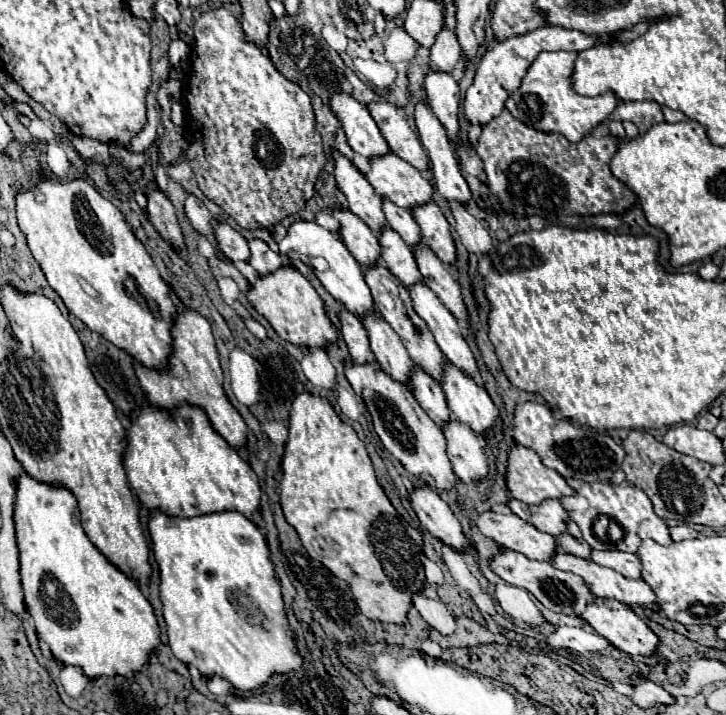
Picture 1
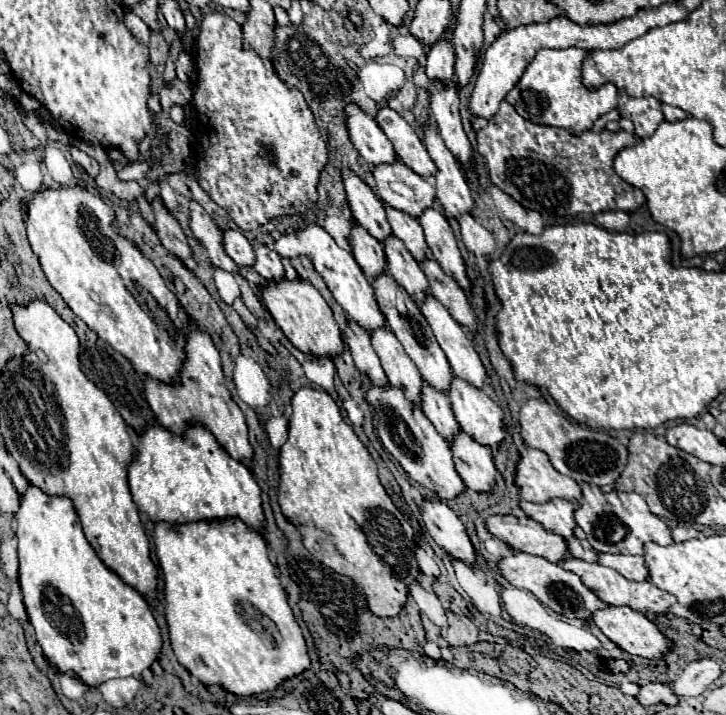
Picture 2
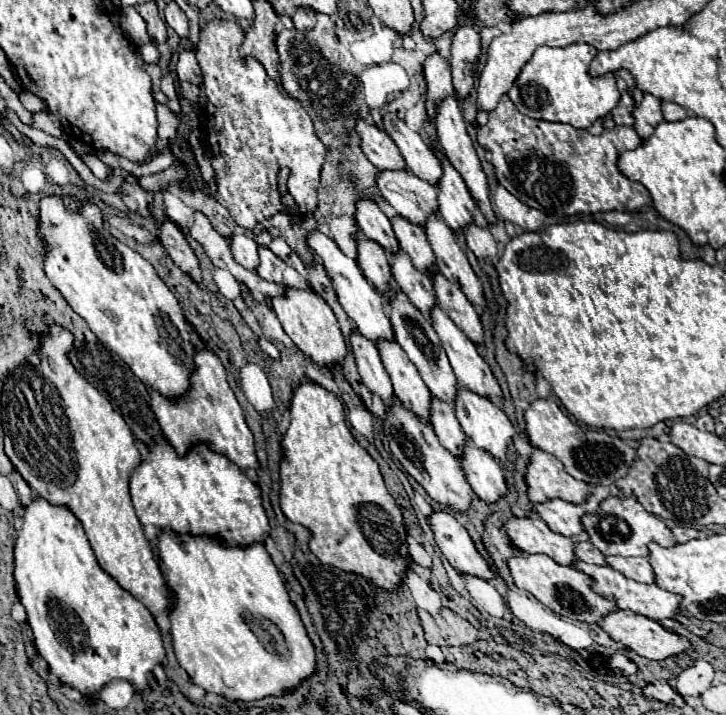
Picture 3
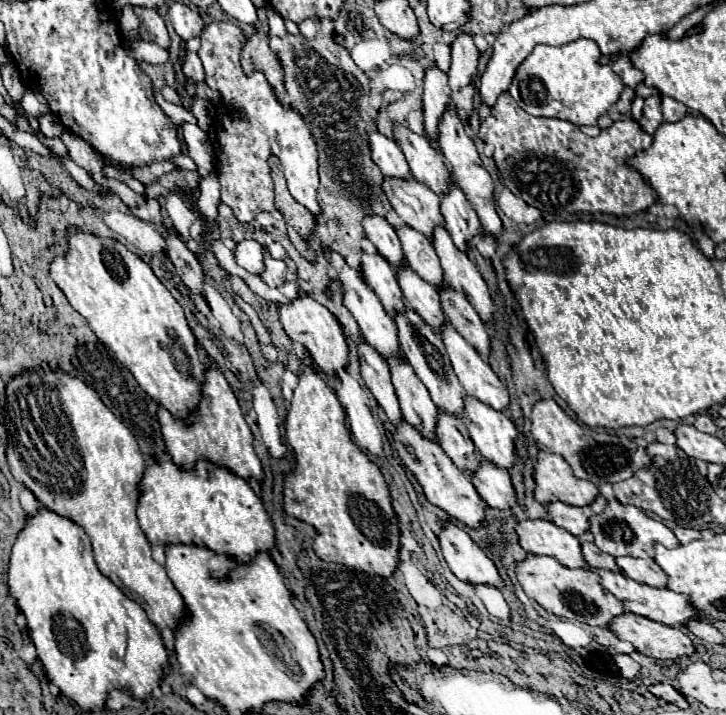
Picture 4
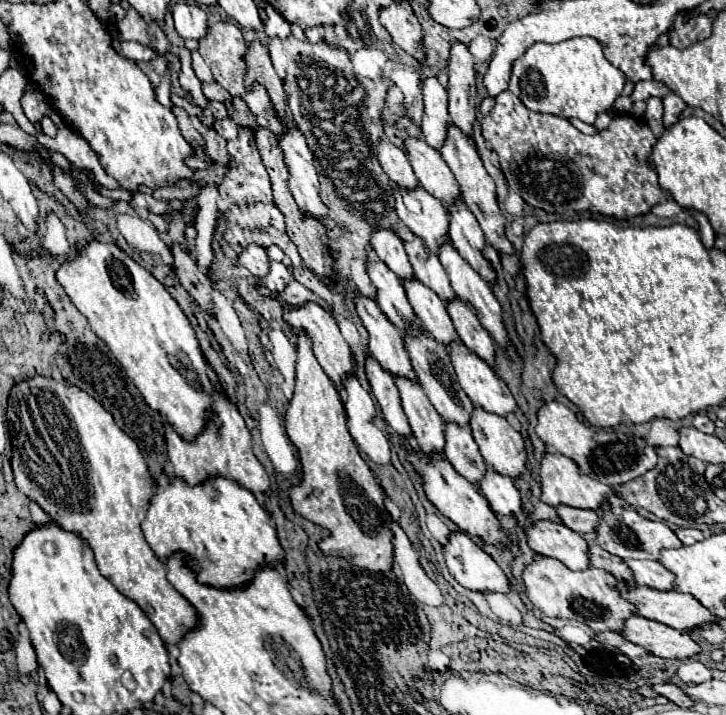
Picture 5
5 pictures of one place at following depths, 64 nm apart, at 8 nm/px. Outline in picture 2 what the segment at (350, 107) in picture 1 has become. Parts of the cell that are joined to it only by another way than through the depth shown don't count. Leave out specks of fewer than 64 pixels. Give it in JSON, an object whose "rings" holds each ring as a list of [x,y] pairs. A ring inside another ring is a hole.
{"rings":[[[346,104],[346,126],[350,140],[358,154],[370,162],[370,164],[386,164],[396,160],[396,152],[392,148],[392,142],[384,136],[380,126],[374,118],[370,118],[366,112],[362,112],[356,104]]]}

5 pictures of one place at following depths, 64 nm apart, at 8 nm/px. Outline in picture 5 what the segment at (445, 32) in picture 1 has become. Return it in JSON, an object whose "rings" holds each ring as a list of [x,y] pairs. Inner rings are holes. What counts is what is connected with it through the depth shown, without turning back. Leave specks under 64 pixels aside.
{"rings":[[[436,76],[424,80],[424,118],[422,134],[432,148],[440,148],[446,138],[446,128],[450,124],[448,114],[448,90]]]}

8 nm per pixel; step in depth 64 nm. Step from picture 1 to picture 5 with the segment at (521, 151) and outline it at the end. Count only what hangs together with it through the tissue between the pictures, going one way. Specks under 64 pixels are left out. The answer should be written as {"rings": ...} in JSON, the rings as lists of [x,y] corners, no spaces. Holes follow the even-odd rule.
{"rings":[[[504,90],[496,96],[496,106],[492,112],[482,120],[482,136],[498,154],[500,170],[504,172],[510,190],[520,194],[526,204],[548,214],[564,214],[568,210],[576,210],[598,212],[622,220],[628,216],[646,214],[654,204],[666,200],[664,192],[658,190],[654,170],[648,166],[648,154],[656,144],[656,136],[646,124],[634,120],[628,114],[618,114],[606,130],[600,130],[596,136],[586,136],[566,118],[528,112],[528,108],[524,108],[524,104],[520,104],[520,100],[512,96],[510,90]]]}

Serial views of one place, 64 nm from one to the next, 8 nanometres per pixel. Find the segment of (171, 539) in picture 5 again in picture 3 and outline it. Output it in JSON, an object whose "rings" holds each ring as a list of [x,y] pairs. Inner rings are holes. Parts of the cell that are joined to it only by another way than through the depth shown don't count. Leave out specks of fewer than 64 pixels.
{"rings":[[[162,436],[148,444],[148,456],[130,476],[132,502],[140,522],[154,524],[160,530],[212,534],[226,544],[248,546],[262,542],[270,532],[262,508],[260,488],[230,462],[224,454],[214,452],[208,442],[192,444],[184,456]]]}

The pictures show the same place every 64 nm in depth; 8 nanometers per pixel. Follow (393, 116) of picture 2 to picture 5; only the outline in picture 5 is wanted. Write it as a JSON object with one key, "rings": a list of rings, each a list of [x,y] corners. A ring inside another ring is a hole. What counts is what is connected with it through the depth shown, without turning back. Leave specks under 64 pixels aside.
{"rings":[[[410,136],[404,140],[404,150],[420,186],[426,192],[430,192],[432,196],[446,204],[448,200],[452,200],[452,196],[460,196],[456,178],[452,176],[448,164],[444,162],[442,154],[436,148],[428,146],[422,138]]]}

